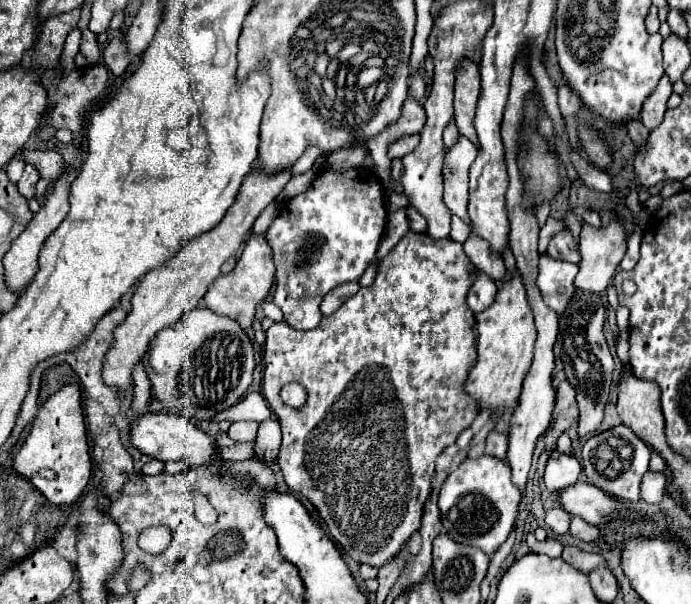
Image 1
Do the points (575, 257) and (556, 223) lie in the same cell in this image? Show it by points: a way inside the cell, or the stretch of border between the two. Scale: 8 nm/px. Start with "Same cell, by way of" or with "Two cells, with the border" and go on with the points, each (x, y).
Two cells, with the border (546, 255), (546, 251), (549, 242), (551, 241), (551, 238), (554, 238), (557, 234), (560, 234), (561, 232), (564, 232), (568, 229)

